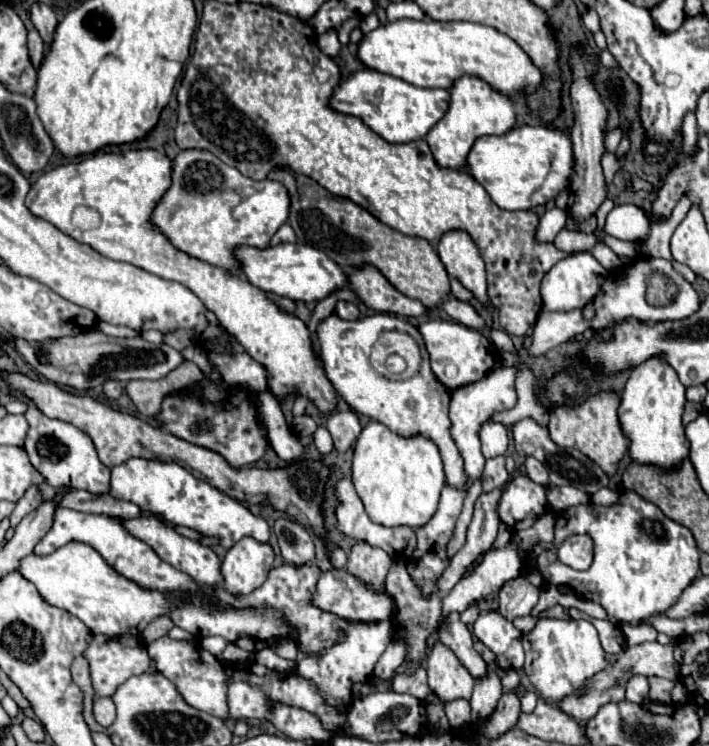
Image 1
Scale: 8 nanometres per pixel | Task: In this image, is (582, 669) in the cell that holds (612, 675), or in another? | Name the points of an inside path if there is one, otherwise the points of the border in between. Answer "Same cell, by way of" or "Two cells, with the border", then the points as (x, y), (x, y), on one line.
Two cells, with the border (555, 704), (562, 701), (564, 697), (571, 695), (576, 689), (579, 689), (598, 671), (607, 667), (610, 660)

